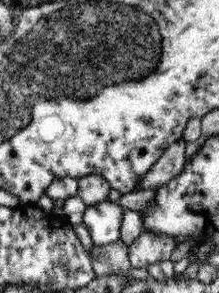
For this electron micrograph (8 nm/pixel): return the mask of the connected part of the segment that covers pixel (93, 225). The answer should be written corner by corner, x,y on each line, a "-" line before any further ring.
109,198
88,206
82,222
91,234
94,245
107,245
120,240
120,226
124,207

